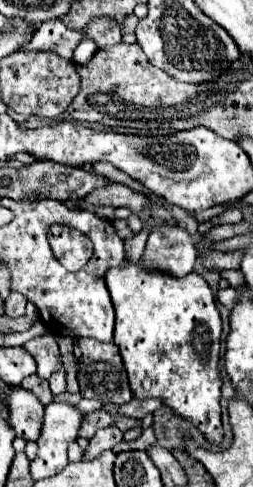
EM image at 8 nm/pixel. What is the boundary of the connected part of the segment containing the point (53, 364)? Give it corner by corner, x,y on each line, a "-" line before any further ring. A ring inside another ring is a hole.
47,333
47,335
41,335
41,337
33,337
31,341
27,341
23,345
23,349
29,355
33,355
33,359
37,361
37,375
41,379
49,379
51,373
59,365
59,347
57,347
55,335

